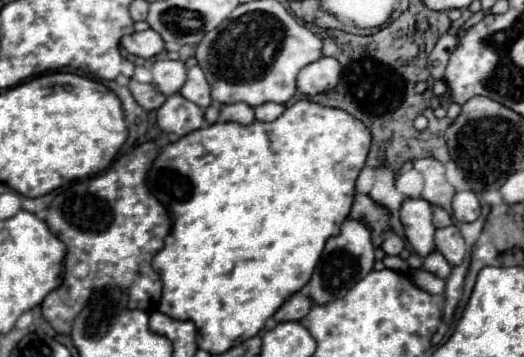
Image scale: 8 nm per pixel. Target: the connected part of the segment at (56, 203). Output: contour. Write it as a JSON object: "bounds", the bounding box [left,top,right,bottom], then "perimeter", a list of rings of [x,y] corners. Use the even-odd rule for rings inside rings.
{"bounds":[42,141,172,333],"perimeter":[[[152,141],[142,143],[134,147],[132,153],[124,153],[108,171],[74,181],[62,187],[54,197],[46,223],[52,233],[64,241],[68,255],[64,261],[64,281],[44,297],[42,315],[58,333],[70,333],[74,317],[98,287],[122,287],[130,293],[130,307],[134,309],[140,307],[150,313],[158,307],[162,281],[150,263],[158,249],[162,249],[172,221],[166,207],[144,185],[146,169],[150,169],[150,161],[154,161],[156,155],[158,147]],[[78,263],[90,265],[90,273],[86,277],[74,275],[74,267]]]}

